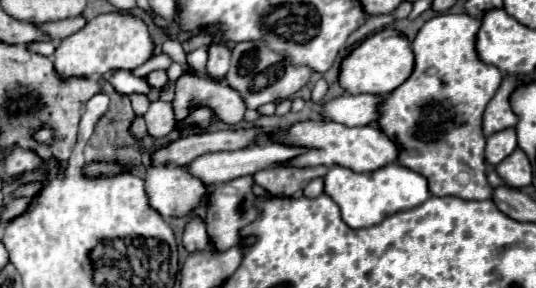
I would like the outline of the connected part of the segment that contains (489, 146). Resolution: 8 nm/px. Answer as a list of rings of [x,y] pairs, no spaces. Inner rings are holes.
[[[514,128],[500,130],[492,136],[488,136],[488,140],[486,140],[486,162],[496,166],[514,150],[516,150],[516,130]]]

